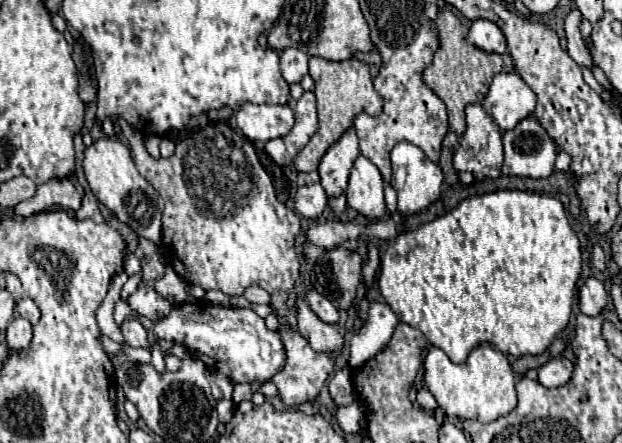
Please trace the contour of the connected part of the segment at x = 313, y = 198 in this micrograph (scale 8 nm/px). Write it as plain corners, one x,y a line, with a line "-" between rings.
316,182
312,186
302,186
296,192
296,212
302,214
304,218
316,220
322,216
326,204
328,204
328,196
324,194
324,188

